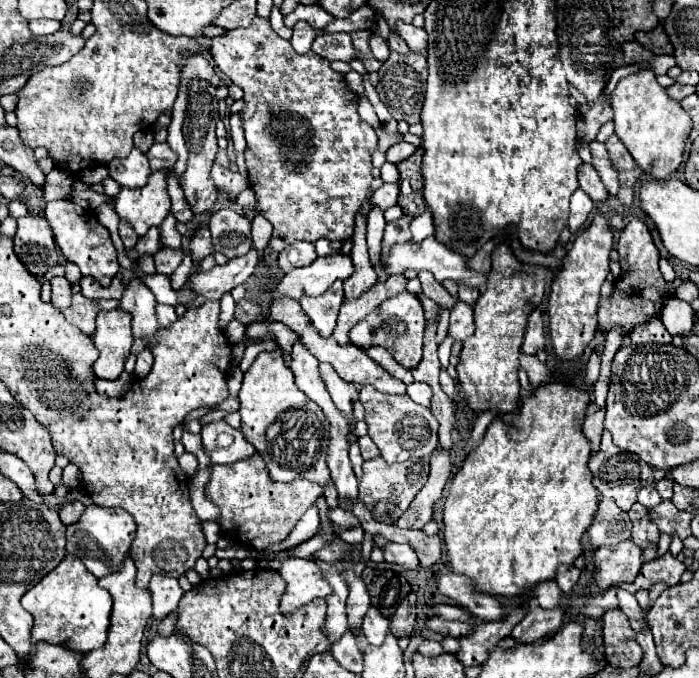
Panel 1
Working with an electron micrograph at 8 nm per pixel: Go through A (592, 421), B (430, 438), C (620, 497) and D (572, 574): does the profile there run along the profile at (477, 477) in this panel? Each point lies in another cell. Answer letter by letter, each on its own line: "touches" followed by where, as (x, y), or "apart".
A: touches (585, 435)
B: apart
C: touches (592, 476)
D: touches (561, 565)

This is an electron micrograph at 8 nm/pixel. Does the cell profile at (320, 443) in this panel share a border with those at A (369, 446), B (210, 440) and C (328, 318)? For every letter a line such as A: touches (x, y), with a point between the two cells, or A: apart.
A: apart
B: touches (247, 440)
C: apart

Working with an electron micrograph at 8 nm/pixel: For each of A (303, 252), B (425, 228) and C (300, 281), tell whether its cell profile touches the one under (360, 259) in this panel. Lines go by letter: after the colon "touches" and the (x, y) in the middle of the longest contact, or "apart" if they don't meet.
A: apart
B: apart
C: touches (353, 267)

